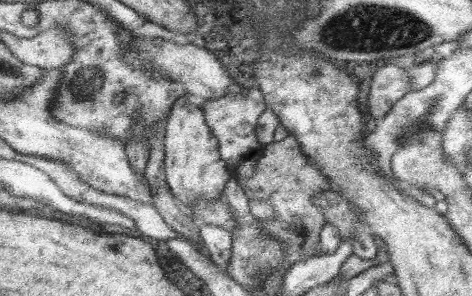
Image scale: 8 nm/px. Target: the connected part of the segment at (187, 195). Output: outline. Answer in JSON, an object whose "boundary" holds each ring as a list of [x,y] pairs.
{"boundary":[[[183,96],[178,97],[170,108],[164,127],[165,179],[173,196],[184,206],[193,208],[195,200],[219,198],[225,184],[234,174],[227,162],[221,159],[218,139],[206,124],[202,109]]]}

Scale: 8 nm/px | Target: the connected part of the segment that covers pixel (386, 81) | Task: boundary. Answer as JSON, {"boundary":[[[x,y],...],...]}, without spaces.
{"boundary":[[[382,62],[370,80],[368,112],[378,121],[390,112],[394,103],[410,92],[411,80],[407,72],[395,62]]]}

